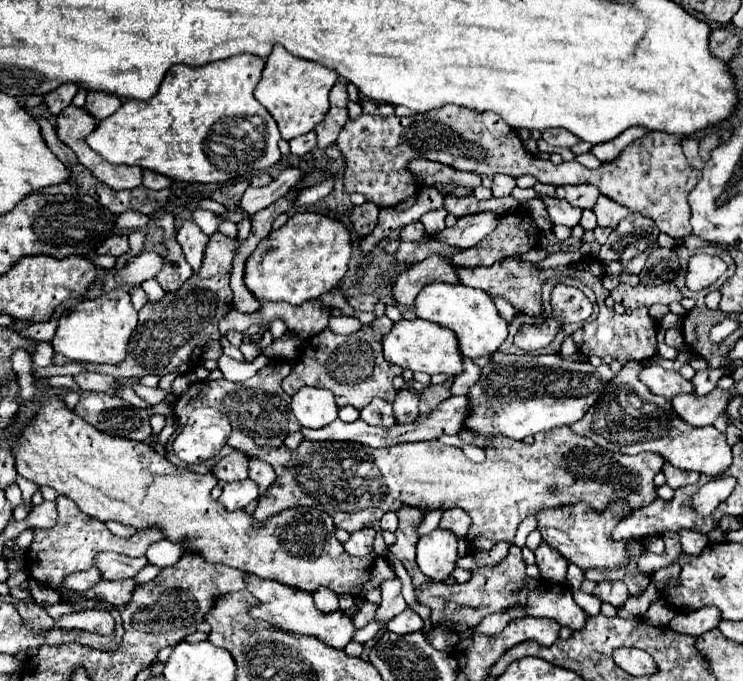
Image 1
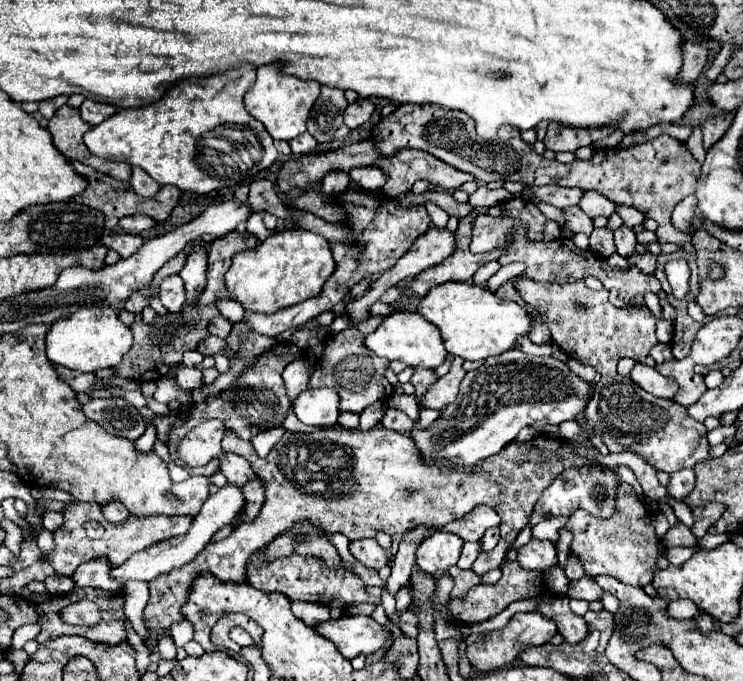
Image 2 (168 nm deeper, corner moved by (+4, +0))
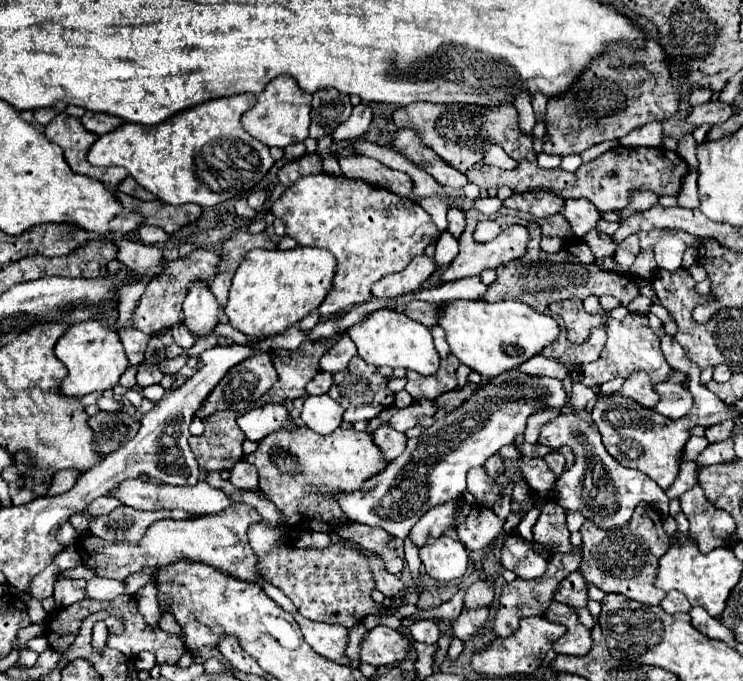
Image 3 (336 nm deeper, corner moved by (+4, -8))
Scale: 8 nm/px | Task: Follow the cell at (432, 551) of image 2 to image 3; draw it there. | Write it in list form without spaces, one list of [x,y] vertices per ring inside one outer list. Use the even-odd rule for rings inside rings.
[[[447,534],[439,538],[427,538],[419,550],[419,558],[425,566],[425,572],[439,582],[461,578],[467,572],[469,562],[465,546]]]

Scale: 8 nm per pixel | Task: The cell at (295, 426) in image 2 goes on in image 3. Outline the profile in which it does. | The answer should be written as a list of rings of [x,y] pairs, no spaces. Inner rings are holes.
[[[265,404],[261,408],[253,408],[237,418],[239,428],[249,440],[261,440],[277,430],[283,428],[283,424],[289,420],[289,412],[281,404]]]

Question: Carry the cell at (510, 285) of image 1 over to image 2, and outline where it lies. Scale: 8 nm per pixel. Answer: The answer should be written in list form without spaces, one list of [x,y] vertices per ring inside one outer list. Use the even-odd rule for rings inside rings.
[[[523,276],[511,280],[515,290],[521,294],[523,302],[537,310],[537,316],[547,324],[551,330],[553,340],[573,358],[579,358],[585,364],[591,364],[601,376],[613,378],[617,374],[617,362],[625,356],[637,360],[639,364],[655,366],[655,360],[649,356],[651,346],[657,344],[655,338],[655,318],[643,306],[635,308],[617,308],[609,302],[609,292],[599,290],[593,292],[587,288],[585,280],[569,282],[561,286],[561,292],[549,292],[547,282],[535,282]],[[575,302],[585,304],[585,310],[577,310]]]

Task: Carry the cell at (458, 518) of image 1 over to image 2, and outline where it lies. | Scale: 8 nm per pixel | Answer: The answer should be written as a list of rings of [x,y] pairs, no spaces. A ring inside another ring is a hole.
[[[483,504],[483,506],[477,506],[475,510],[471,510],[469,514],[465,514],[463,518],[445,524],[441,530],[457,534],[459,538],[463,538],[467,542],[477,542],[483,538],[485,530],[493,528],[493,526],[499,526],[497,512]]]

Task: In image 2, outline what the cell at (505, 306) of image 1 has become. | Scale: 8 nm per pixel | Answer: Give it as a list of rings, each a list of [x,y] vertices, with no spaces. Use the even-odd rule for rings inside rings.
[[[495,260],[495,262],[487,262],[485,266],[481,266],[475,276],[473,276],[473,284],[479,286],[479,288],[487,288],[487,280],[501,268],[501,264]]]

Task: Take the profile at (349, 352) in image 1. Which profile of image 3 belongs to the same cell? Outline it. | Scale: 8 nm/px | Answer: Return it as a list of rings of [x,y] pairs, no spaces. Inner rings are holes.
[[[355,356],[355,358],[349,362],[347,370],[333,374],[333,386],[329,388],[327,394],[345,408],[343,418],[345,418],[347,422],[351,422],[351,424],[355,424],[355,422],[359,422],[359,420],[367,420],[367,422],[369,422],[369,420],[375,418],[381,410],[385,410],[385,408],[389,408],[389,406],[393,404],[393,392],[387,388],[385,378],[383,378],[381,374],[377,374],[377,368],[375,368],[375,366],[365,364],[359,356]]]

